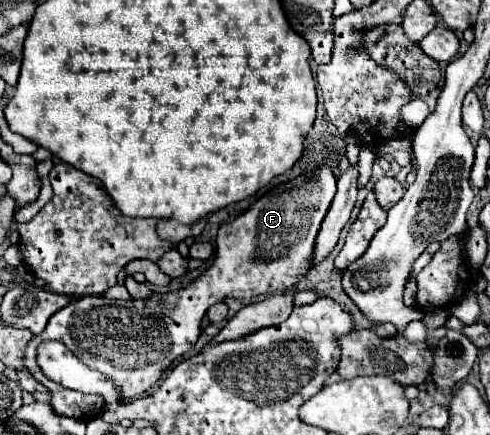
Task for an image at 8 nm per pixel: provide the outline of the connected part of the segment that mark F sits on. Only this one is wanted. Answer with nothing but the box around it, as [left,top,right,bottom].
[24,167,336,419]

